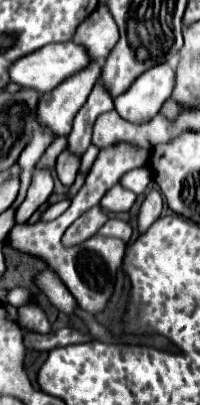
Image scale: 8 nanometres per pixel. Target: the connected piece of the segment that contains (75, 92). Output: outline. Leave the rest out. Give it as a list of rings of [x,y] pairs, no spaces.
[[[92,62],[88,70],[66,78],[56,90],[42,94],[38,102],[38,126],[48,130],[54,138],[68,136],[72,132],[72,120],[86,102],[92,86],[98,82],[100,64]]]

